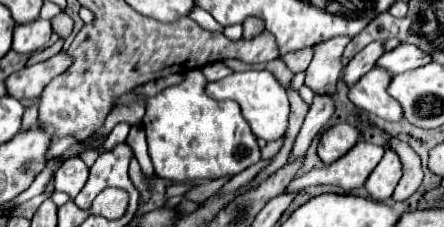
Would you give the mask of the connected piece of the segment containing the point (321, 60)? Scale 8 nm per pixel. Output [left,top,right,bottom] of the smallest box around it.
[304,36,350,98]

